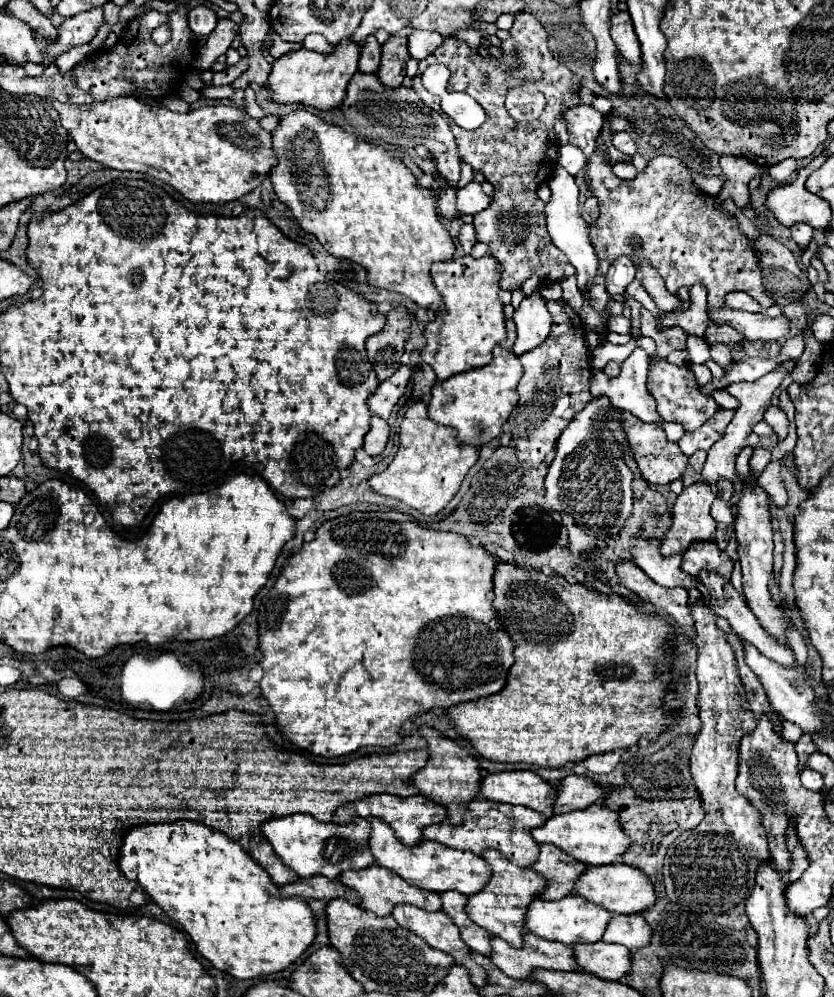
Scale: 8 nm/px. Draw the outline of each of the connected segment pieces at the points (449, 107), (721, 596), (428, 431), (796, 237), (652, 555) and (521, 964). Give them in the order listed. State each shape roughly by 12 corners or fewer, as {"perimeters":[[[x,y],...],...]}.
{"perimeters":[[[445,93],[441,109],[463,129],[477,129],[485,109],[465,93]],[[703,573],[711,609],[765,657],[795,669],[789,645],[773,639],[745,599],[719,575]],[[403,417],[395,459],[369,485],[423,515],[453,499],[477,447],[429,419]],[[793,225],[791,237],[799,247],[809,247],[813,227]],[[637,537],[633,561],[663,587],[697,587],[681,557],[661,557],[659,543]],[[523,935],[491,939],[489,959],[513,979],[535,967],[577,971],[571,945]]]}

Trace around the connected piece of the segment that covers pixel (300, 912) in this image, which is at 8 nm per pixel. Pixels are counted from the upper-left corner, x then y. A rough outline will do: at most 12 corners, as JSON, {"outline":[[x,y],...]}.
{"outline":[[129,829],[119,871],[219,971],[287,969],[315,939],[227,835]]}

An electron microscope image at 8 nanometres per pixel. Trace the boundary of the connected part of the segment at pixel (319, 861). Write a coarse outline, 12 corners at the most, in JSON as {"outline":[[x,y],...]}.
{"outline":[[295,813],[261,833],[299,877],[373,865],[367,819]]}

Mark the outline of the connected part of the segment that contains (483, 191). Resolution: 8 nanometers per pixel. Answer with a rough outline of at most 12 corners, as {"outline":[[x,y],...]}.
{"outline":[[489,181],[457,189],[457,211],[483,211],[493,195]]}

